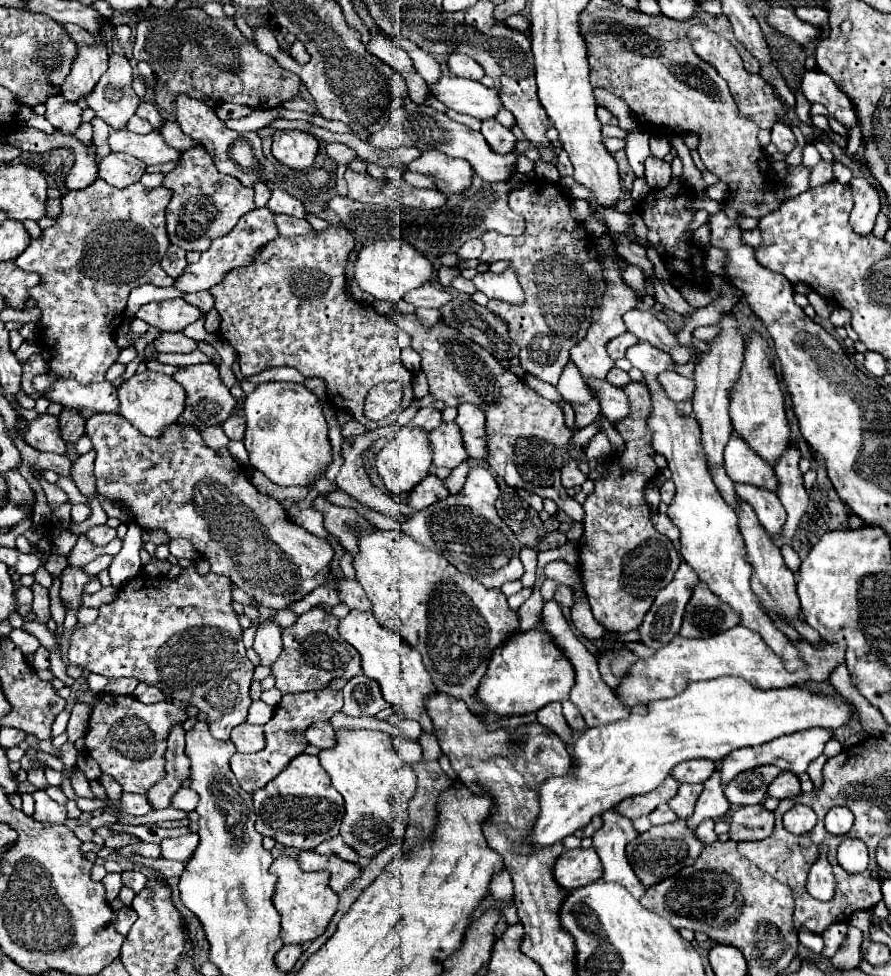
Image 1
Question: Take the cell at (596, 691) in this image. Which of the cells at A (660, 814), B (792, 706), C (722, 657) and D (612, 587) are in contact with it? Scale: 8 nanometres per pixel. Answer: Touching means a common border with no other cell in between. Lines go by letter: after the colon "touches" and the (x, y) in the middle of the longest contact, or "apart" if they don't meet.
A: apart
B: touches (611, 722)
C: touches (619, 701)
D: apart

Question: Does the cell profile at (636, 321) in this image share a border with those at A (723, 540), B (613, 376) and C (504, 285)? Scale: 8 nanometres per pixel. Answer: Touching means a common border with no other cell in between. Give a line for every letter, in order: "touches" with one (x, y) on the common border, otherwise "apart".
A: touches (661, 349)
B: apart
C: apart

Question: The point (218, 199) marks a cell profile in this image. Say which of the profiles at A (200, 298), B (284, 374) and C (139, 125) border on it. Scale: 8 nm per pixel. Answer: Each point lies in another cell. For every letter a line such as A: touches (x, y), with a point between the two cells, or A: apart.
A: apart
B: apart
C: apart

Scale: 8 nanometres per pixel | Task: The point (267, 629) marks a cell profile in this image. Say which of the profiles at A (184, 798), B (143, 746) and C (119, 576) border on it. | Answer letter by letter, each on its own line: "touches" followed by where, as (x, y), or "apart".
A: apart
B: apart
C: apart

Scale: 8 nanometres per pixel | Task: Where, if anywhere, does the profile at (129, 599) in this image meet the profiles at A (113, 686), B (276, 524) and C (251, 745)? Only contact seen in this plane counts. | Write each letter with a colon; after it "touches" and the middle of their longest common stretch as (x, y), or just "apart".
A: touches (125, 677)
B: touches (222, 575)
C: touches (234, 727)

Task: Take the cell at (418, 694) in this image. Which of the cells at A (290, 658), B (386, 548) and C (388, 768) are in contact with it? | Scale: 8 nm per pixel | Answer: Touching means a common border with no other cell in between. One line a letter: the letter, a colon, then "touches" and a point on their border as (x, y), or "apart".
A: touches (350, 645)
B: touches (410, 646)
C: apart

